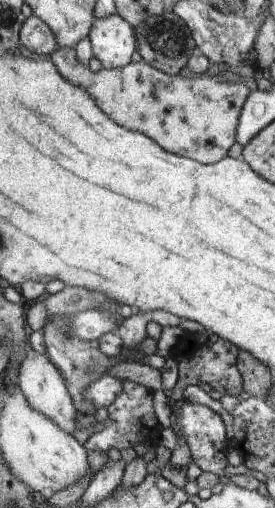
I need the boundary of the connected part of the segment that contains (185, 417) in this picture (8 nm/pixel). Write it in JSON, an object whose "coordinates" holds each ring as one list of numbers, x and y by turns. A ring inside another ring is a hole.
{"coordinates":[[186,401,175,411,175,417,174,429,178,431,178,435,183,438,184,444,188,447,191,461,202,472,210,471,218,476,224,474,229,469,223,453,223,443,228,434,223,428,219,414,213,413,207,406]]}

